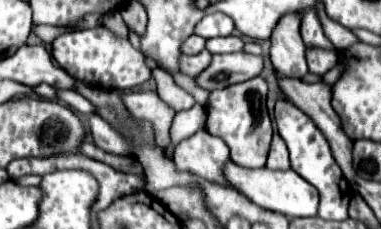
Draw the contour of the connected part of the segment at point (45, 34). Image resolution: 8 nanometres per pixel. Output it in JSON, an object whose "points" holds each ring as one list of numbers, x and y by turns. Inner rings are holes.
{"points":[[34,26,34,30,32,30,42,42,52,42,56,36,60,36,60,34,64,34,64,32,68,32,68,30,64,30,64,28,52,28,52,26]]}

